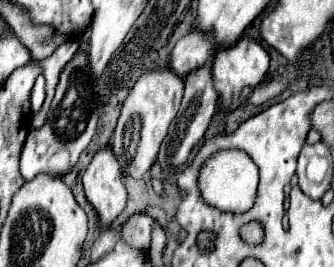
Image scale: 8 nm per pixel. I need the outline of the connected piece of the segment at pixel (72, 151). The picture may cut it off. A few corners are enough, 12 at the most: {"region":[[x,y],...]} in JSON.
{"region":[[79,47],[21,175],[67,173],[95,135],[97,83]]}

